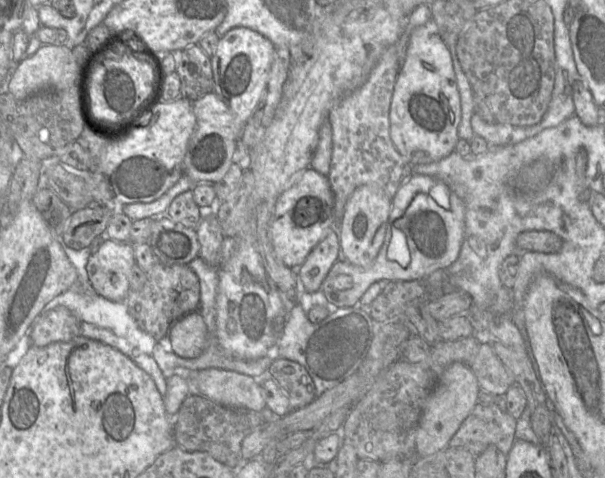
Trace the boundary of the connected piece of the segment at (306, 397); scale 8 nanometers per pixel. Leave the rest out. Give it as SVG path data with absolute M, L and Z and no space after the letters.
M276 358L269 366L268 373L287 396L294 410L309 405L316 398L314 382L299 363Z

